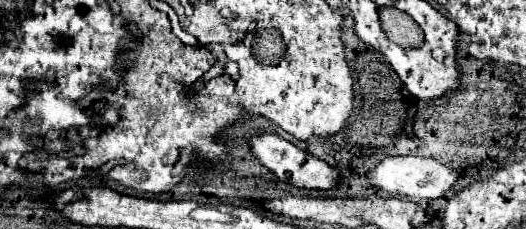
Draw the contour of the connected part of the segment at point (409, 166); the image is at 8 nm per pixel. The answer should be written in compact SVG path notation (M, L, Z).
M389 157L385 161L379 161L371 171L369 177L373 185L381 191L387 193L397 193L405 197L415 197L415 199L439 199L443 197L459 179L457 171L427 157Z

